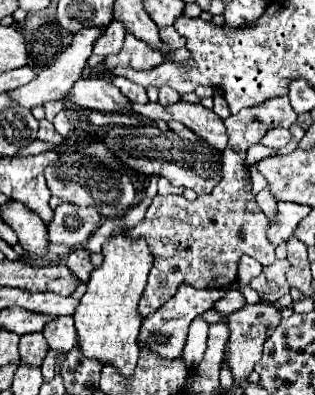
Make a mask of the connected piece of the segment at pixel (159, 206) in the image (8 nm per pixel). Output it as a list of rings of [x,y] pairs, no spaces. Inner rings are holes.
[[[287,96],[283,98],[273,98],[267,100],[259,106],[253,108],[245,108],[235,116],[229,116],[225,120],[227,126],[227,134],[229,134],[229,144],[223,150],[223,180],[217,184],[217,188],[211,194],[203,194],[197,196],[197,200],[185,200],[183,196],[155,196],[153,204],[149,206],[145,218],[131,228],[131,236],[133,238],[145,238],[147,244],[151,246],[151,252],[155,256],[155,264],[151,268],[149,280],[147,280],[147,288],[141,296],[139,302],[139,314],[145,318],[151,312],[155,312],[159,306],[163,306],[163,302],[167,302],[179,288],[181,282],[189,282],[195,288],[203,288],[203,290],[213,290],[213,288],[225,288],[229,284],[233,284],[237,280],[237,260],[247,254],[255,260],[259,260],[263,266],[273,264],[275,260],[275,248],[271,246],[269,238],[267,238],[267,216],[263,214],[263,210],[259,208],[259,204],[255,202],[255,196],[251,192],[251,182],[247,176],[247,164],[245,164],[245,156],[249,146],[257,144],[261,140],[261,136],[271,130],[271,128],[289,128],[291,124],[295,124],[297,114],[293,112]]]

